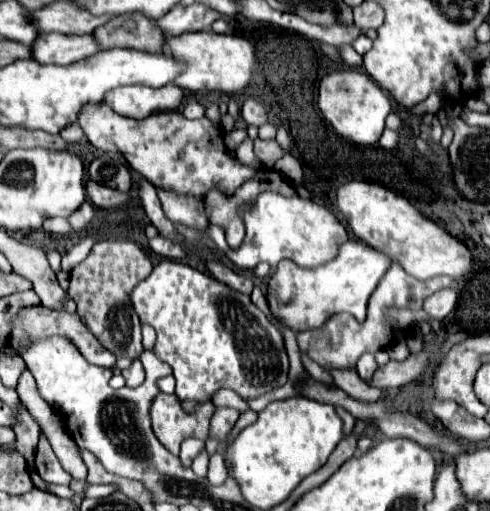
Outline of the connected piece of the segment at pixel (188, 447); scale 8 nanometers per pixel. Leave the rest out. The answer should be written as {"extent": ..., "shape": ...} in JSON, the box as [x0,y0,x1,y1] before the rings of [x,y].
{"extent":[179,438,205,466],"shape":[[[187,438],[183,444],[181,444],[181,454],[179,454],[179,458],[181,458],[181,462],[185,464],[185,466],[191,466],[191,462],[193,462],[193,458],[201,452],[205,448],[205,442],[203,440],[195,440],[195,438]]]}

